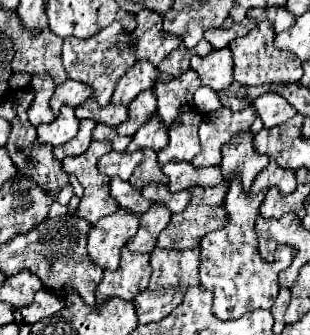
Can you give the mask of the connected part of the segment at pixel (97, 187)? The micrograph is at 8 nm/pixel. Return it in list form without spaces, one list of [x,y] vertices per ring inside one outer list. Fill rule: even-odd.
[[[92,141],[86,153],[76,157],[66,157],[62,167],[66,173],[74,173],[84,187],[84,197],[78,207],[78,215],[88,219],[92,225],[98,223],[102,217],[108,217],[118,211],[118,205],[110,197],[110,179],[100,175],[96,169],[96,161],[108,153],[112,147],[108,141]]]

